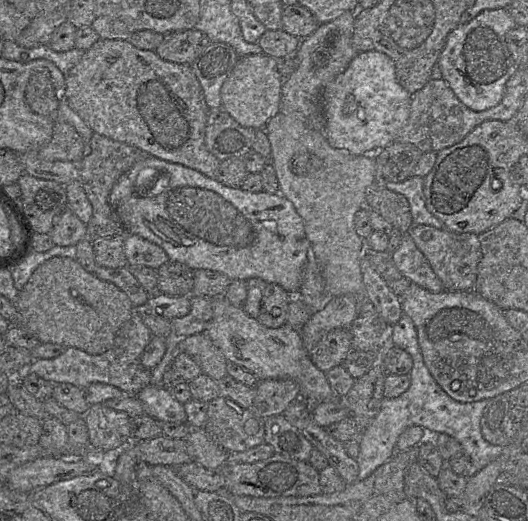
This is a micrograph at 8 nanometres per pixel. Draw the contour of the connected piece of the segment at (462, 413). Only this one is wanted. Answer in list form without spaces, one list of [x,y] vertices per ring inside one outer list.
[[[403,314],[400,320],[390,328],[391,344],[406,351],[413,359],[410,372],[411,385],[406,392],[396,398],[384,397],[377,416],[369,426],[360,432],[359,454],[356,458],[359,473],[357,481],[370,476],[378,467],[387,462],[396,453],[396,443],[400,435],[411,426],[423,427],[429,435],[447,434],[456,439],[466,457],[466,475],[473,477],[485,466],[494,461],[503,452],[504,447],[488,443],[482,436],[480,420],[486,399],[462,403],[451,398],[435,381],[421,353],[418,334],[412,319]]]

